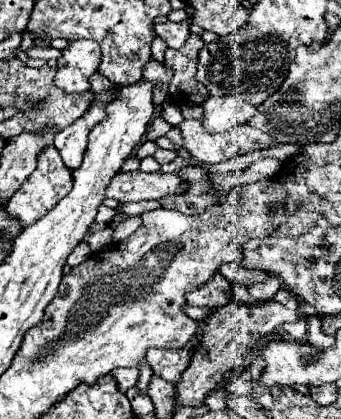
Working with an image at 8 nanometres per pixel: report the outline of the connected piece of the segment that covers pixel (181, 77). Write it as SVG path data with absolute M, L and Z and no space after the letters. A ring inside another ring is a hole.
M190 34L186 44L178 50L166 48L164 62L174 70L174 78L169 84L169 94L186 97L194 104L204 104L208 100L208 90L194 78L198 66L198 52L202 50L204 42L200 36Z

